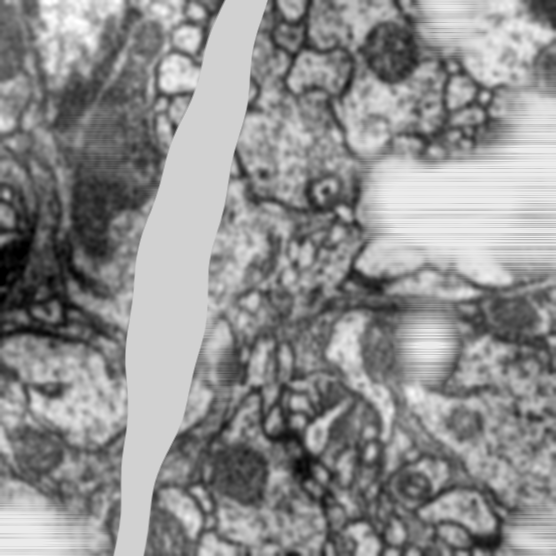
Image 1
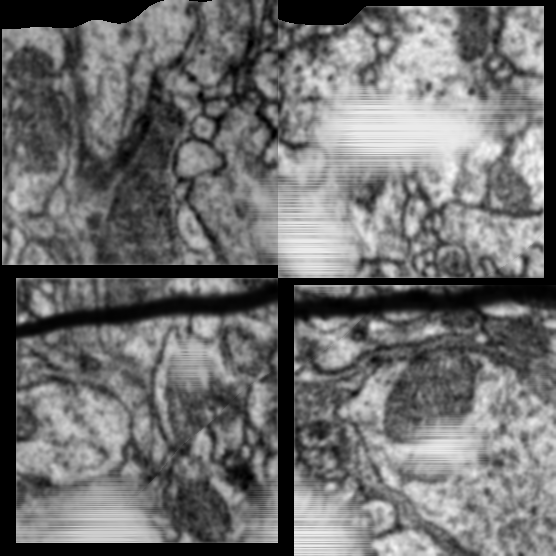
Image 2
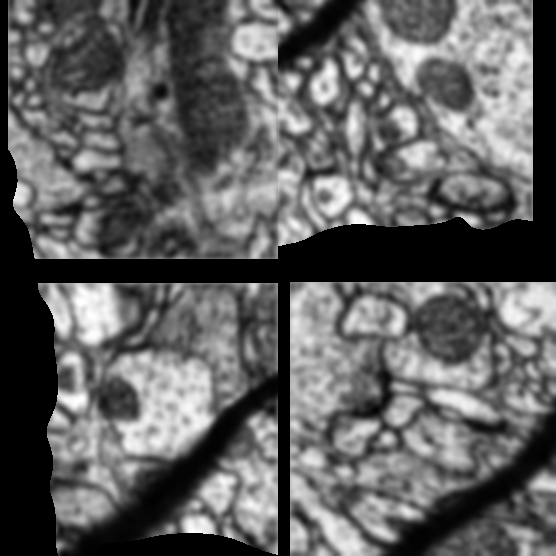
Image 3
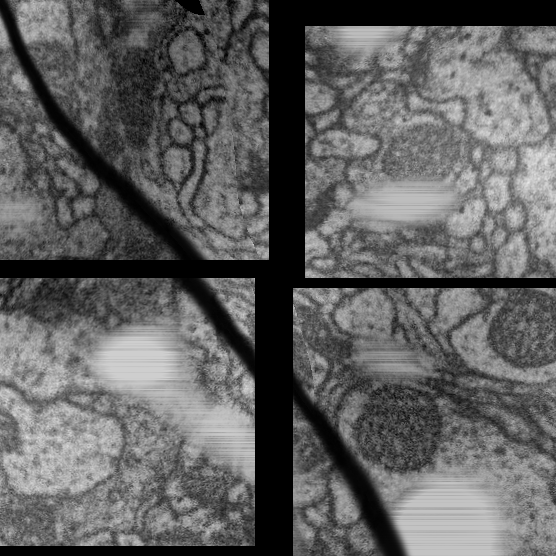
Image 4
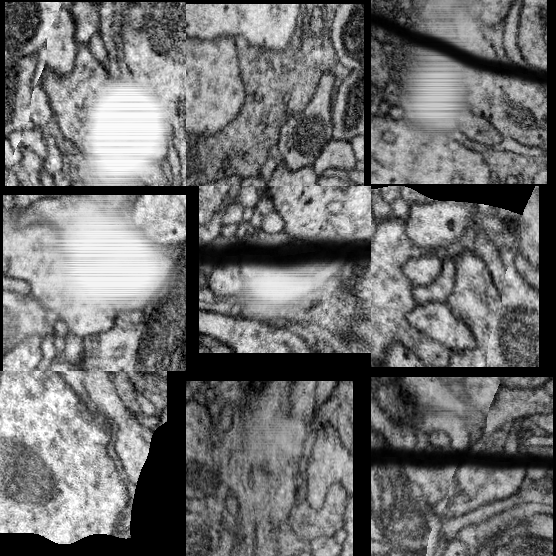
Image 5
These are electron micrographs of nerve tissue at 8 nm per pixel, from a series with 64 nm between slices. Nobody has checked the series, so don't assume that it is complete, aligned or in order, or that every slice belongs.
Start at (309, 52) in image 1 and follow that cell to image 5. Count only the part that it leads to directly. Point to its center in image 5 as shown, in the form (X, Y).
(439, 322)

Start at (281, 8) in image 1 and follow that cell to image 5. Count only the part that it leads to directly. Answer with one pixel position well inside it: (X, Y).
(422, 271)

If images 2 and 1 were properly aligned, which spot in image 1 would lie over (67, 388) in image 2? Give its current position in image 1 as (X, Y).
(38, 335)

